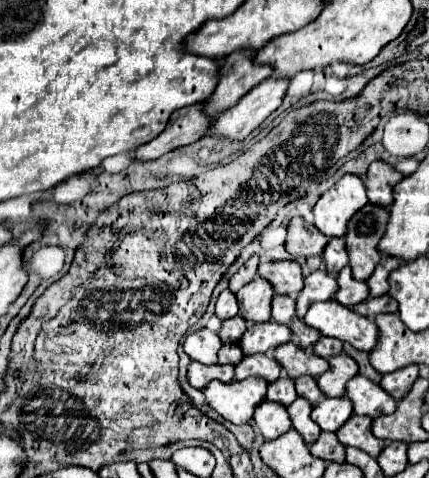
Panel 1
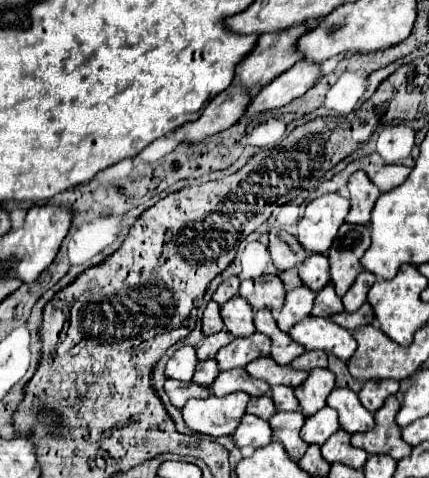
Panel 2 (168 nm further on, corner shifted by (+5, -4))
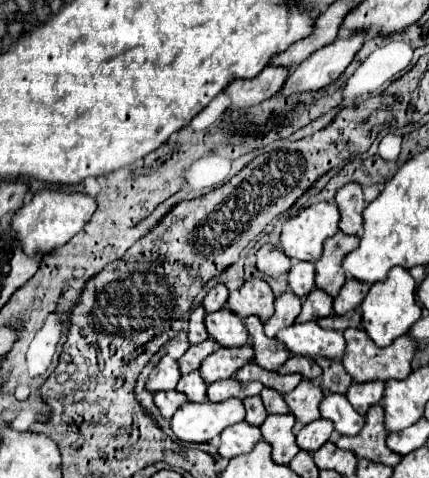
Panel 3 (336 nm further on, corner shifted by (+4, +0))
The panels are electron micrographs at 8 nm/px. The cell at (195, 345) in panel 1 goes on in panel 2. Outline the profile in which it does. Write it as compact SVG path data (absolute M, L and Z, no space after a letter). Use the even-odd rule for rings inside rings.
M184 346L176 350L168 360L164 368L164 376L180 382L190 382L194 368L196 368L196 350L192 346Z

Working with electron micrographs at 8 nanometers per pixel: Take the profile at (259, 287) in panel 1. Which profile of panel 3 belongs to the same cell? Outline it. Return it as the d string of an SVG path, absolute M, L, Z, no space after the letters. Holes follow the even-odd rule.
M221 308L213 314L207 314L205 326L207 326L209 336L225 348L243 346L249 342L249 334L245 330L243 318L233 314L233 310L229 310L229 308Z

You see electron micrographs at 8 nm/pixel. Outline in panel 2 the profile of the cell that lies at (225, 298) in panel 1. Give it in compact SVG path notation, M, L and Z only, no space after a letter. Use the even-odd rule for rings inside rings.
M208 302L202 316L202 332L210 336L220 330L224 330L224 322L220 322L220 306L216 306L216 302Z

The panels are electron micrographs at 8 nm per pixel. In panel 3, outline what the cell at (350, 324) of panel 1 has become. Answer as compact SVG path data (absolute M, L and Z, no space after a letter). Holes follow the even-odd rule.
M317 322L307 324L293 324L277 332L277 340L281 340L291 354L299 356L325 356L331 360L341 360L345 352L345 338L339 330L325 330L317 326Z

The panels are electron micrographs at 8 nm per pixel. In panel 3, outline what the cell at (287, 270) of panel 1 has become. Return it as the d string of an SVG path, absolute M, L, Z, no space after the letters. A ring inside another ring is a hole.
M261 278L247 280L241 288L233 290L227 300L227 308L239 316L259 316L261 320L269 320L273 316L275 296L269 284Z

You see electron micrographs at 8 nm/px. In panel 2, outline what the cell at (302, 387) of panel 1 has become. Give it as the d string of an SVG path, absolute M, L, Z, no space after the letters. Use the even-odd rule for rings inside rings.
M272 386L270 398L276 406L276 410L298 410L298 402L294 396L294 390L288 386Z

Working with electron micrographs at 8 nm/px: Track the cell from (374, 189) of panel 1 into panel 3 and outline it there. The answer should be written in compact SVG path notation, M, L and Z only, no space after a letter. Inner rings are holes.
M357 182L345 184L345 186L337 192L335 202L337 202L339 212L341 212L341 222L339 222L341 232L361 236L363 210L365 210L365 206L367 206L361 184L357 184Z

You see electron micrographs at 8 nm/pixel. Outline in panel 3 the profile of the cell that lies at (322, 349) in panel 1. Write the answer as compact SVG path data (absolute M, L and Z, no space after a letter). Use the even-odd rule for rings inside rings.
M291 356L279 368L279 374L293 374L293 372L299 372L299 374L303 374L309 380L315 380L317 376L321 376L321 368L319 368L319 364L313 358L297 358L297 356Z

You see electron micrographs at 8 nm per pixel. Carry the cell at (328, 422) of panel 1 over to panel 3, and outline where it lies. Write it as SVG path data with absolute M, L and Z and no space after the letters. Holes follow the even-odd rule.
M317 418L309 424L305 424L299 432L297 432L297 444L301 446L301 450L307 452L315 452L319 450L331 436L333 432L333 424L325 418Z

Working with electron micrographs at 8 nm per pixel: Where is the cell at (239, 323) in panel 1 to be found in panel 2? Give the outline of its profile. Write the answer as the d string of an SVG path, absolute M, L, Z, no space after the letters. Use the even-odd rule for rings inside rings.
M224 330L218 332L218 334L212 334L212 336L208 336L208 338L196 348L196 358L198 358L198 360L210 360L210 358L214 358L216 352L218 352L222 346L226 346L228 342L232 342L232 336L230 336L230 334L224 334Z

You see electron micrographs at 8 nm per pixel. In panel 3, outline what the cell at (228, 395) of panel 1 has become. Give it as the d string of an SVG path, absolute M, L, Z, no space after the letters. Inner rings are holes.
M239 398L225 402L185 402L171 418L171 428L179 440L211 442L225 428L245 420L245 408Z

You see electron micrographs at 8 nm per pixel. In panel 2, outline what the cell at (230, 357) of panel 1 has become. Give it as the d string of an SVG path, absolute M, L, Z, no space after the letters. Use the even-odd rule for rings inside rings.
M204 360L204 362L198 362L196 364L196 372L192 376L192 382L198 384L198 386L204 386L204 388L210 388L214 378L218 376L218 366L216 366L216 360Z

